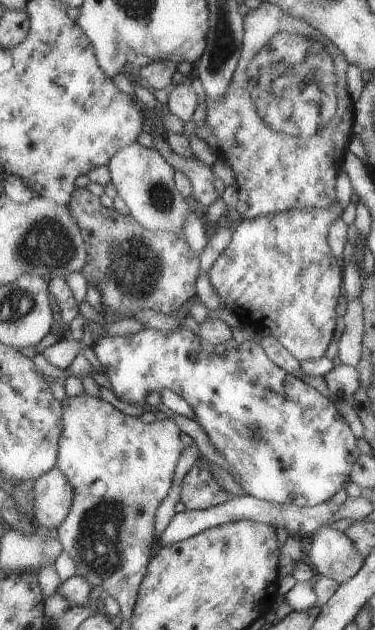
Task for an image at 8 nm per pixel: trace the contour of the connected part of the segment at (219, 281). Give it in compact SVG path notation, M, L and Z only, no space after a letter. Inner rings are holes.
M343 171L337 174L335 201L326 208L283 210L271 215L260 215L241 220L235 227L229 244L208 270L210 284L223 303L258 333L268 327L273 336L295 359L319 359L333 342L335 332L335 305L342 293L342 261L332 253L327 241L329 228L338 221L354 195L349 177Z

